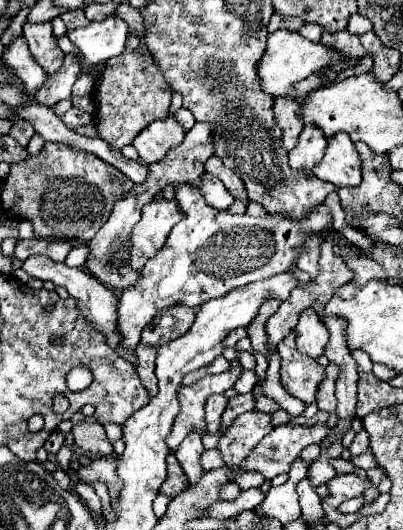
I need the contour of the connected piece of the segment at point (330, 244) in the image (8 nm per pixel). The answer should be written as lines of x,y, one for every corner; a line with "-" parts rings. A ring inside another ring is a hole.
327,228
327,232
323,232
321,256
319,256
321,274
319,274
315,280
311,280
307,286
295,286
295,288
291,290
291,296
289,296
285,302
281,302
279,310
269,318
269,322
265,324
265,328
267,328
267,334
269,334
269,344
271,344
271,348
275,348
275,346
295,328
295,324
299,322
299,316
301,316
307,308
313,308
315,304
325,304
339,286
347,284
347,282
353,278
353,276
351,276
351,270
345,266
345,260
343,260
341,256
335,256
335,252
333,252
335,242
339,242
339,246
353,246
353,244
349,244
349,242
343,238
341,232
337,232
337,230
333,230
333,228

